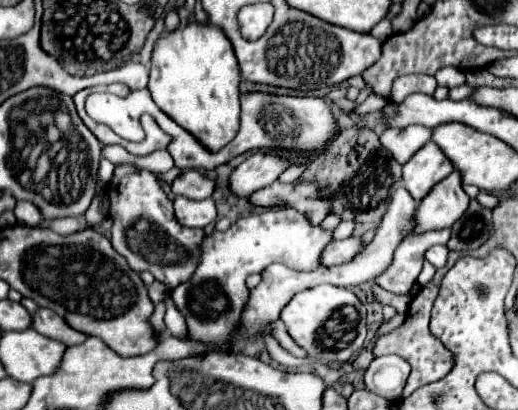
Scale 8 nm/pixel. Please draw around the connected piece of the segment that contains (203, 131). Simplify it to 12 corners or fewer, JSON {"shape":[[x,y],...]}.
{"shape":[[217,26],[157,38],[149,92],[213,152],[239,130],[239,66]]}

